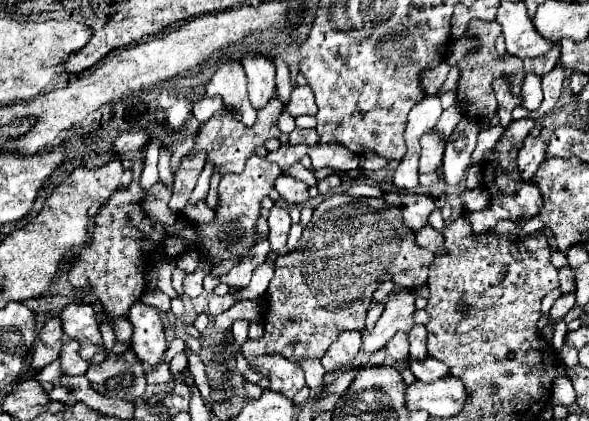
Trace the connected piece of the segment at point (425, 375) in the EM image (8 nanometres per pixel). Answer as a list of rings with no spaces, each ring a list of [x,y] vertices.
[[[428,358],[428,360],[422,360],[422,362],[410,360],[410,370],[422,382],[434,382],[438,378],[448,376],[448,372],[450,372],[448,366],[440,360],[436,360],[436,358]]]

